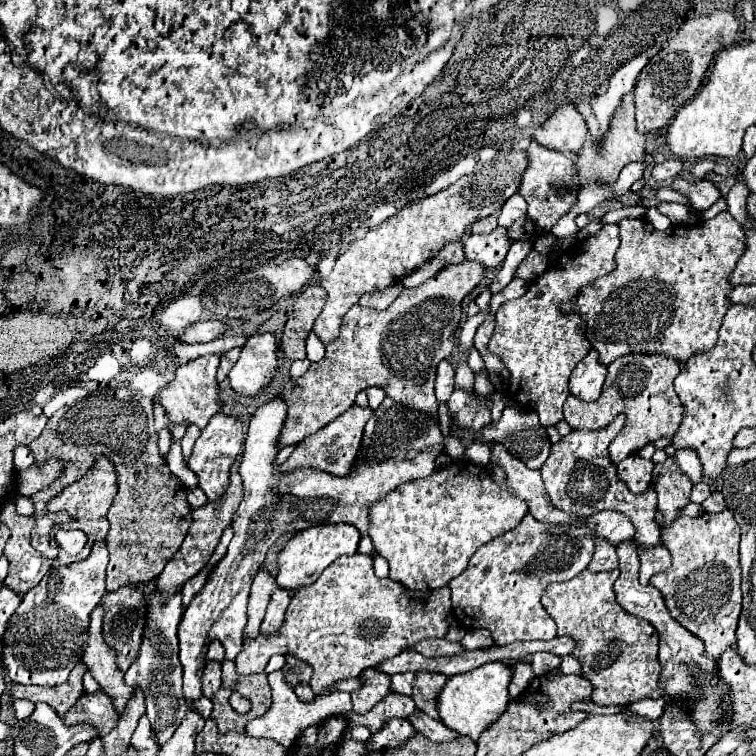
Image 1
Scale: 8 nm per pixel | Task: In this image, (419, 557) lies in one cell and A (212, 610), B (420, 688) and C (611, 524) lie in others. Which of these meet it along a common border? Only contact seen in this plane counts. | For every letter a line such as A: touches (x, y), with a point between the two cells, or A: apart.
A: touches (390, 491)
B: apart
C: touches (482, 545)

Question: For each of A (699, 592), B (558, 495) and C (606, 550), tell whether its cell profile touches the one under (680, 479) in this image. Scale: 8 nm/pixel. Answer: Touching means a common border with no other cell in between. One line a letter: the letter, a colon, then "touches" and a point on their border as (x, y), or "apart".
A: touches (672, 522)
B: touches (656, 496)
C: apart

